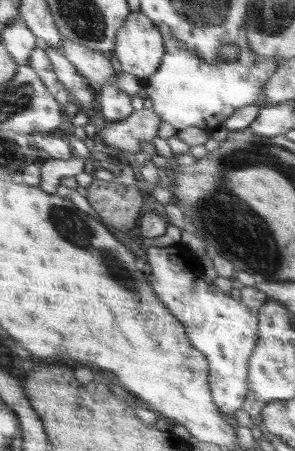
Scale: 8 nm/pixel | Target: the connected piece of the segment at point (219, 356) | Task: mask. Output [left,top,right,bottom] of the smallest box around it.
[147,241,259,425]

